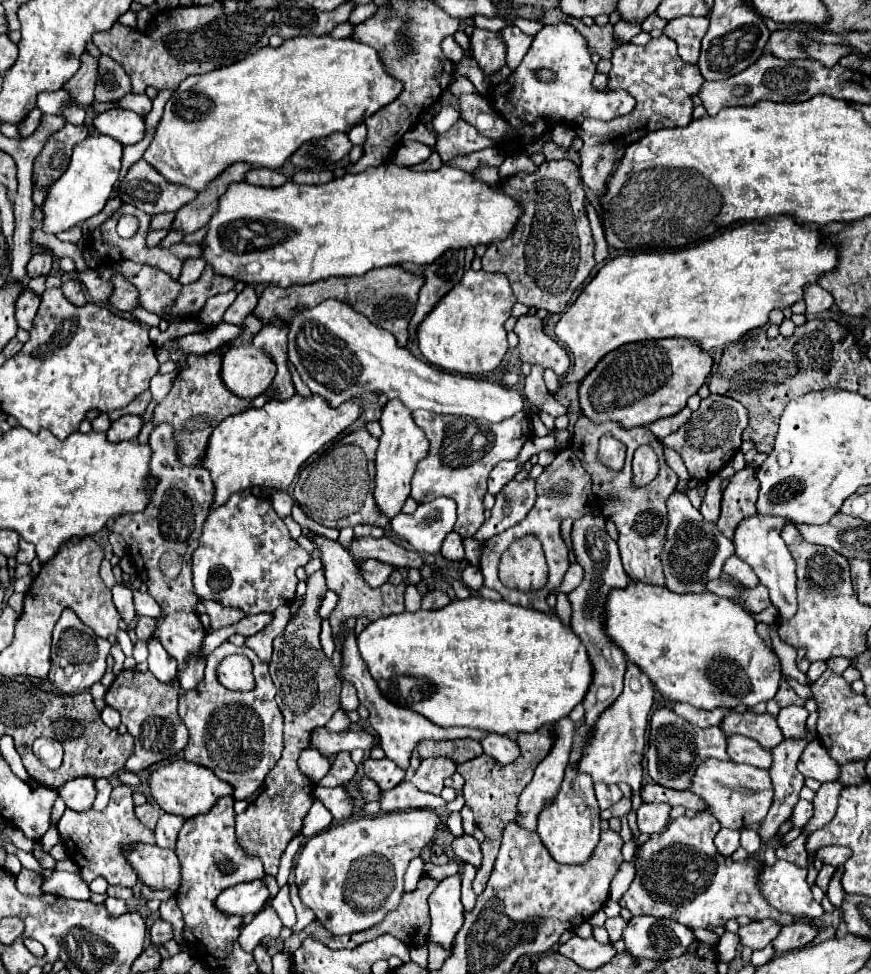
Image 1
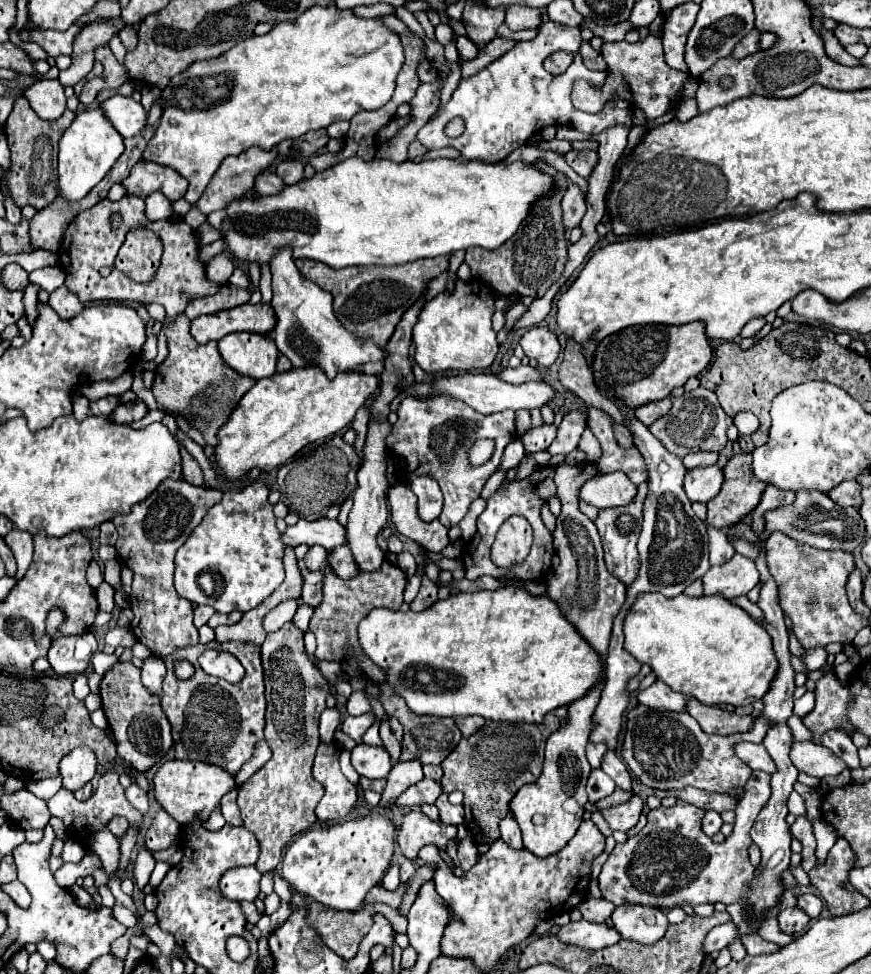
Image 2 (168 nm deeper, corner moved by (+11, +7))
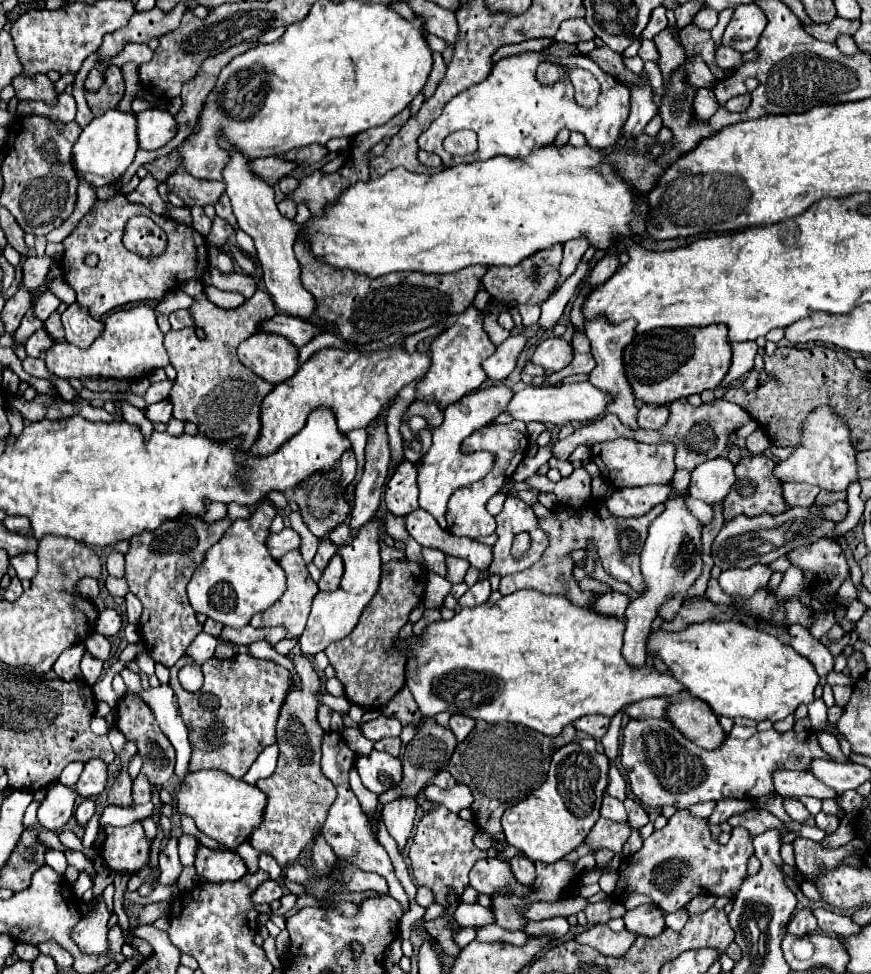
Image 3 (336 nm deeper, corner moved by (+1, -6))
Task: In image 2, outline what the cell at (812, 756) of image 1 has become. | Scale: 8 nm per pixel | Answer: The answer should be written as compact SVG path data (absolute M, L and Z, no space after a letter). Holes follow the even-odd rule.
M796 743L790 751L790 759L798 771L804 771L818 779L838 775L848 769L848 765L838 755L816 743Z

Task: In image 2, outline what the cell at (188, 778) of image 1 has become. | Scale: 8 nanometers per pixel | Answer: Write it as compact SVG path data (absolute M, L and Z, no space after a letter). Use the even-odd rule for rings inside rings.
M172 759L172 761L166 761L154 777L156 801L180 825L186 825L192 819L206 821L210 817L210 813L220 807L220 799L232 789L236 789L236 781L228 771L222 771L222 767L214 767L214 765L202 763L202 761Z

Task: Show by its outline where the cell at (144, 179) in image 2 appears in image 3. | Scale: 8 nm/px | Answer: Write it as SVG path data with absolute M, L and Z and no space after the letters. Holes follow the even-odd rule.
M178 170L172 176L168 176L166 186L168 186L168 192L182 198L184 206L188 206L188 208L216 204L220 194L226 190L224 182L198 180L184 170Z

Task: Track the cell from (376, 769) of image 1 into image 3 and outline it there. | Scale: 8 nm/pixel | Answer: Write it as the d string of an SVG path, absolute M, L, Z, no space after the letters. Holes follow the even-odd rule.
M372 750L372 754L360 756L356 768L362 784L374 794L382 794L402 780L402 762L386 752Z

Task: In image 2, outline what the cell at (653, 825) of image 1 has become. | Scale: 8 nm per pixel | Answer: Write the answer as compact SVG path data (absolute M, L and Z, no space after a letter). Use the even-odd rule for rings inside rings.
M634 795L624 805L614 805L614 807L608 807L608 809L598 809L594 803L588 801L584 809L590 811L590 813L600 813L606 819L606 823L610 825L612 831L628 831L628 829L632 829L638 823L642 807L644 807L644 801L638 795Z

